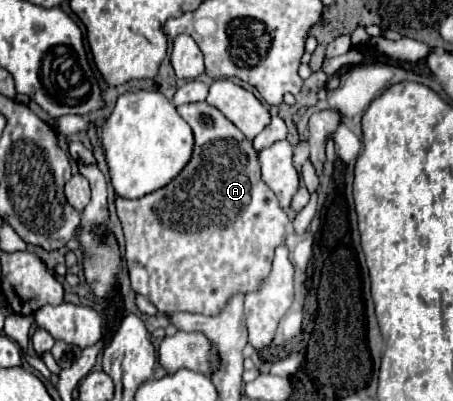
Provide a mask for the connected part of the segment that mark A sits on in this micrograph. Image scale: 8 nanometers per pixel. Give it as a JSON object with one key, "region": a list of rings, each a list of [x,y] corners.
{"region":[[[207,102],[183,104],[177,106],[177,112],[189,122],[195,134],[191,162],[171,184],[157,192],[137,200],[117,198],[117,214],[127,242],[127,268],[131,288],[149,298],[161,314],[217,314],[231,294],[247,294],[255,290],[259,282],[263,282],[267,270],[271,270],[275,246],[285,240],[289,218],[279,206],[273,190],[261,178],[253,144],[233,122],[229,122],[215,106]]]}

